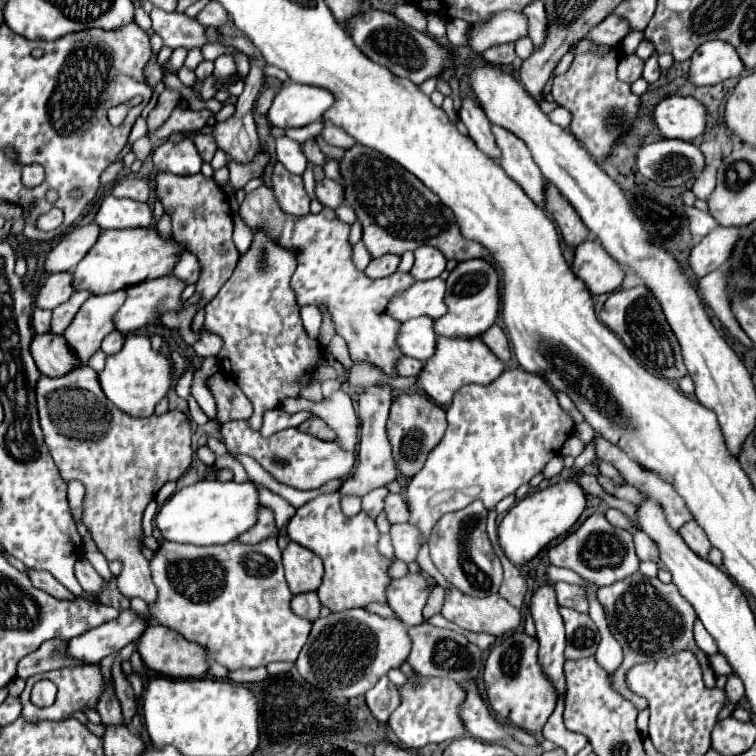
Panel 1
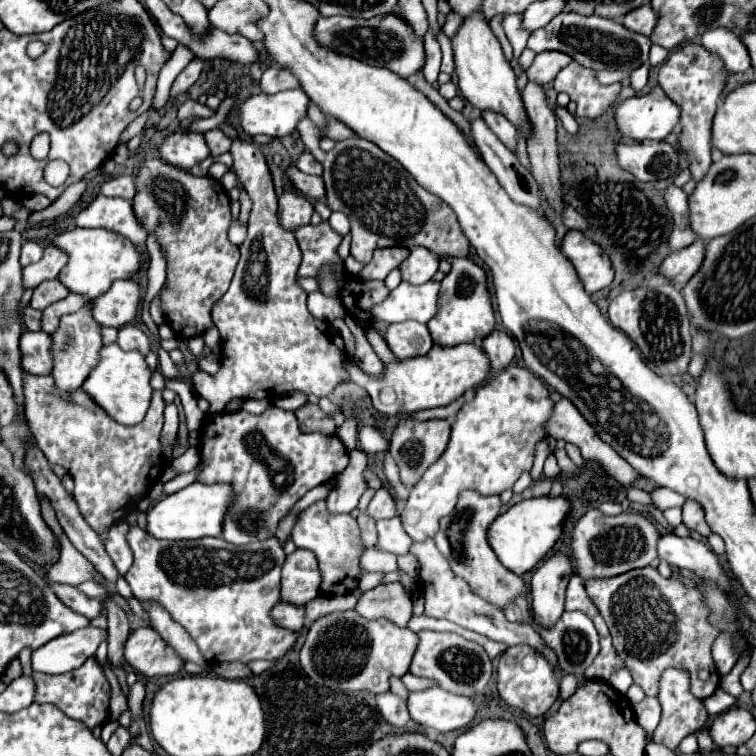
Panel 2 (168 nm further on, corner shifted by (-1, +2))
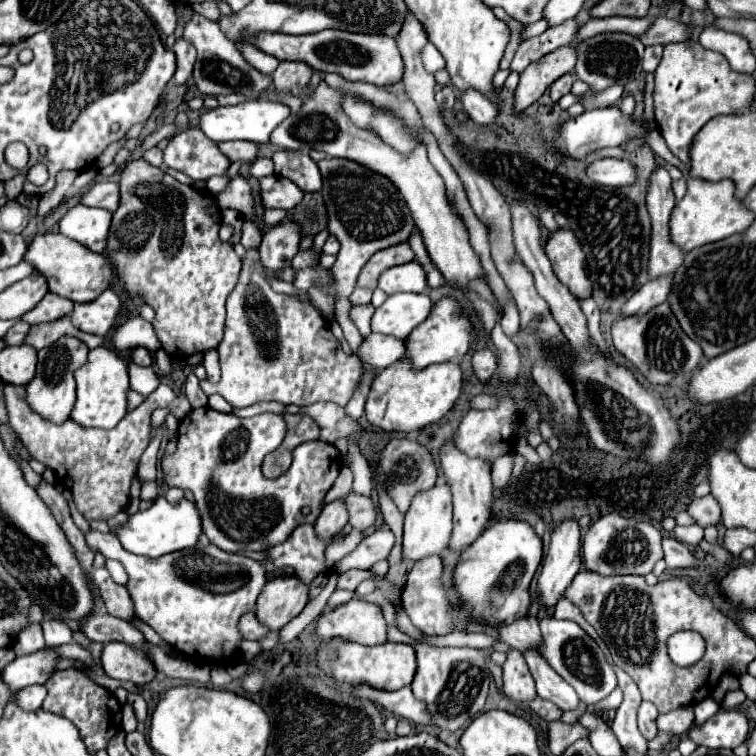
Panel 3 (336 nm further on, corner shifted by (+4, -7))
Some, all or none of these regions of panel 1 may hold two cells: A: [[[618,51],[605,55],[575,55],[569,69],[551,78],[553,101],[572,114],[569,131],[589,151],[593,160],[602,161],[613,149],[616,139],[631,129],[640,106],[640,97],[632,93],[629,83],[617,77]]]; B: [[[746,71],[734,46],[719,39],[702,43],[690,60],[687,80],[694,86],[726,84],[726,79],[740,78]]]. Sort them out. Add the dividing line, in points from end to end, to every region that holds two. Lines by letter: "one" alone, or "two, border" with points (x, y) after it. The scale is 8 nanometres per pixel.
A: one
B: one

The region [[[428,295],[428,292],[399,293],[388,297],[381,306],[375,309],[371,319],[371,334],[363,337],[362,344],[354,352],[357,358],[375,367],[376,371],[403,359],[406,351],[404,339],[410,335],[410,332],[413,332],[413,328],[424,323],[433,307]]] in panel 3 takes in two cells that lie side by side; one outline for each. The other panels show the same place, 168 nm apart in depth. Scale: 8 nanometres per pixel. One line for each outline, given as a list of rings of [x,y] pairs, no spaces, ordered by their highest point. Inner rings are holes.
[[[399,293],[388,297],[372,315],[371,332],[404,340],[428,318],[433,307],[428,295]]]
[[[371,332],[362,339],[362,344],[354,352],[363,363],[375,367],[376,371],[386,368],[405,357],[404,340],[394,336]]]

